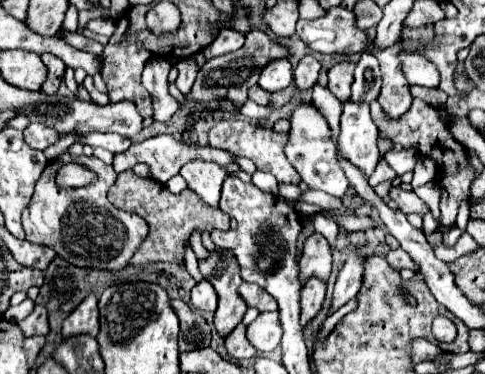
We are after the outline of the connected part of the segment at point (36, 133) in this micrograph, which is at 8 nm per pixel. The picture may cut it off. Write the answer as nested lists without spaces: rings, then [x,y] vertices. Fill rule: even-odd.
[[[30,123],[30,127],[26,127],[26,143],[32,149],[44,151],[46,147],[54,145],[60,139],[62,133],[58,133],[52,127],[46,127],[44,123]]]

